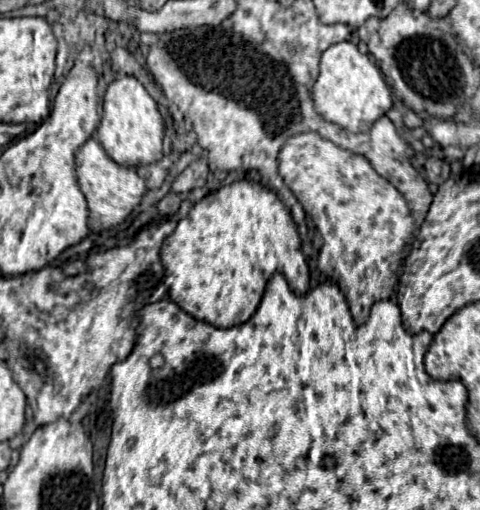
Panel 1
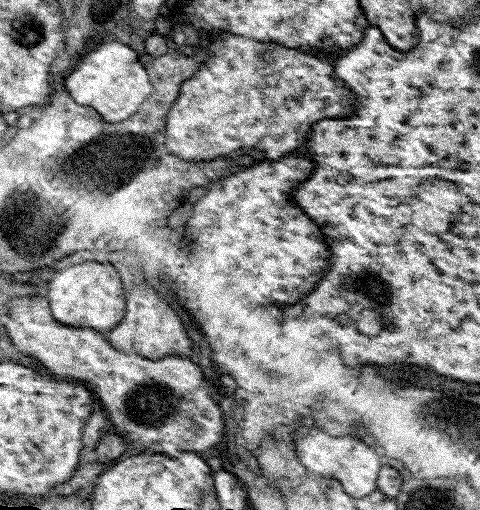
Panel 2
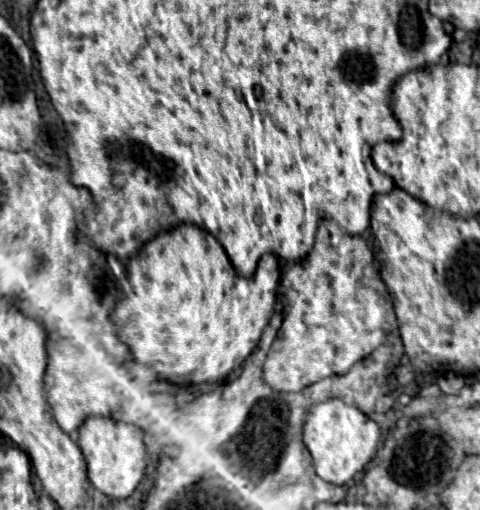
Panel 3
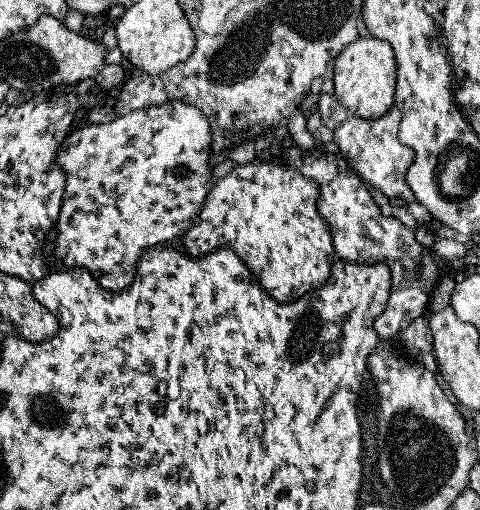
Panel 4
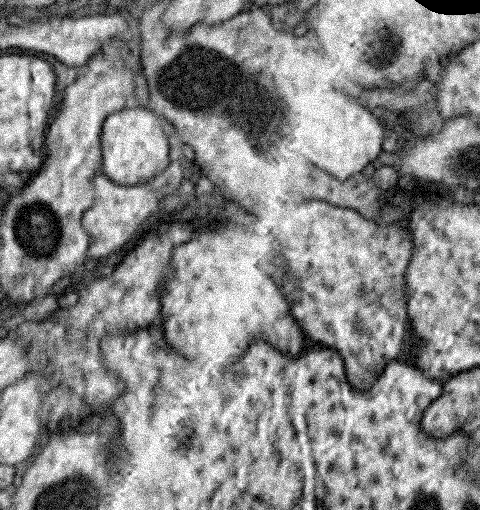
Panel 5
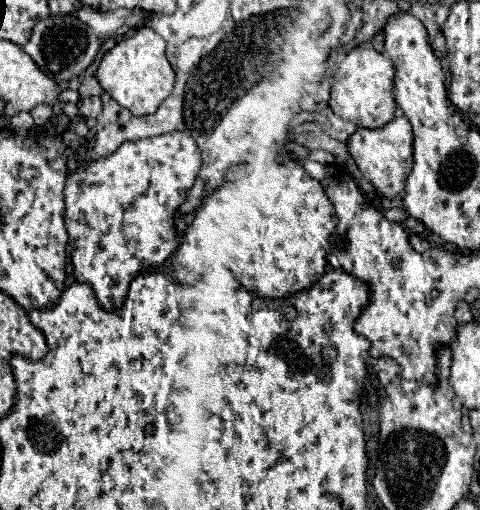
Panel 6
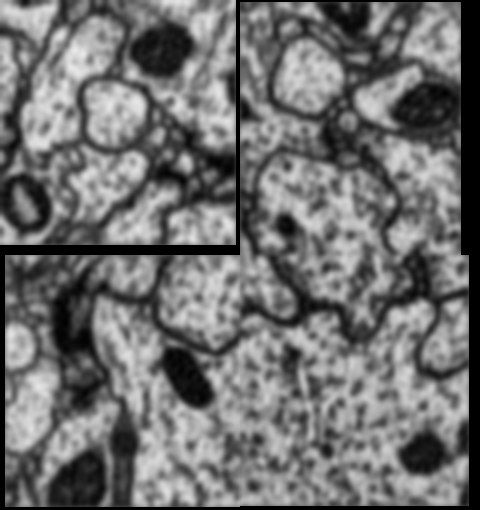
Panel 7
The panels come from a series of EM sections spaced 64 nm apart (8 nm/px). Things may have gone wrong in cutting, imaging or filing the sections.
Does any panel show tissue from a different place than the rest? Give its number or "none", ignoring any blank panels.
none

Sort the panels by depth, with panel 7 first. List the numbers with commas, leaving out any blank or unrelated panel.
7, 4, 5, 2, 6, 3, 1

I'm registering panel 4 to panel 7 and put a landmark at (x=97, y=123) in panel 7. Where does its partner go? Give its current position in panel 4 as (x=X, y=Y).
(x=378, y=86)

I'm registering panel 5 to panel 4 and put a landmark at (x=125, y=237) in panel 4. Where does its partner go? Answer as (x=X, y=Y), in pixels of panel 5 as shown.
(x=353, y=337)

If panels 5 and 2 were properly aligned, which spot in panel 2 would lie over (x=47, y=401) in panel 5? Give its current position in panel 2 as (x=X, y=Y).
(x=323, y=422)

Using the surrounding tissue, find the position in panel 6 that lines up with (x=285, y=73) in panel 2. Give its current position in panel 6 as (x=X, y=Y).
(x=93, y=239)

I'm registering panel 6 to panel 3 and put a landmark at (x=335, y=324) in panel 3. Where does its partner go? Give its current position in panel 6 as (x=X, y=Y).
(x=126, y=193)

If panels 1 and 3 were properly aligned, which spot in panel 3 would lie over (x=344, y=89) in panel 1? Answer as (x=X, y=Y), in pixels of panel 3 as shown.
(x=334, y=436)

